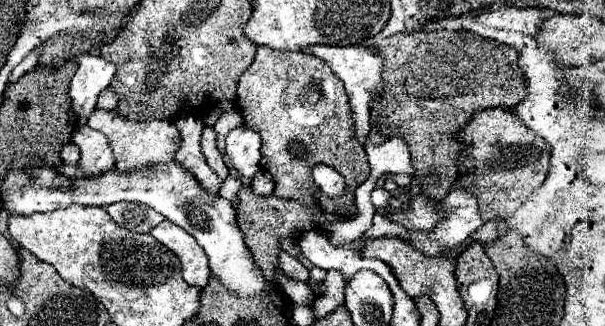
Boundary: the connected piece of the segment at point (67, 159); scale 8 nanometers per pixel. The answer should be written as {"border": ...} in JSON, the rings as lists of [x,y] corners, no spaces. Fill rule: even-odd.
{"border":[[[68,143],[68,145],[64,145],[60,157],[62,157],[64,163],[68,163],[68,165],[76,165],[76,163],[80,161],[80,149],[78,149],[74,143]]]}

